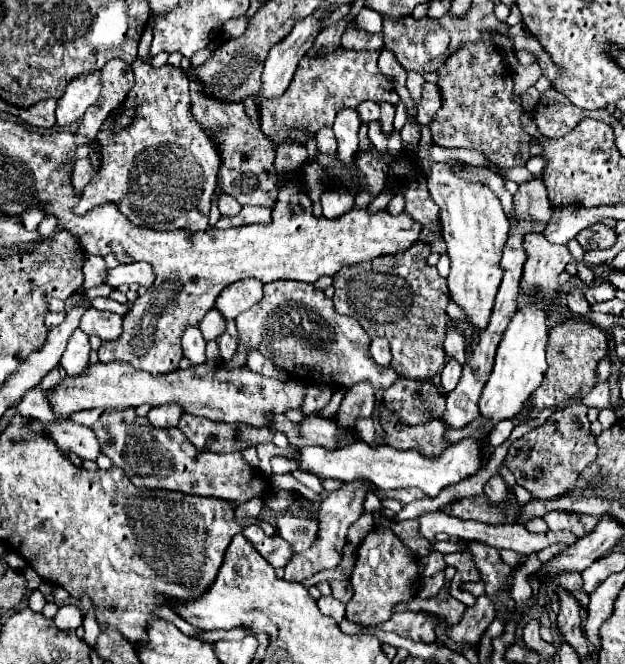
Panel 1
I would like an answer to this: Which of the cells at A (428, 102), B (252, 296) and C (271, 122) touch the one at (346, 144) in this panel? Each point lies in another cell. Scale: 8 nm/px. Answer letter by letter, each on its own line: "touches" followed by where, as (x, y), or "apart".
A: apart
B: apart
C: touches (339, 112)

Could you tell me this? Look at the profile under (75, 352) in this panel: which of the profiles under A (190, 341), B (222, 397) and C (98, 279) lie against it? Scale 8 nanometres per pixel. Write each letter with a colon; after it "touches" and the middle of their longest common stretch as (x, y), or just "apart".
A: apart
B: touches (78, 373)
C: apart

